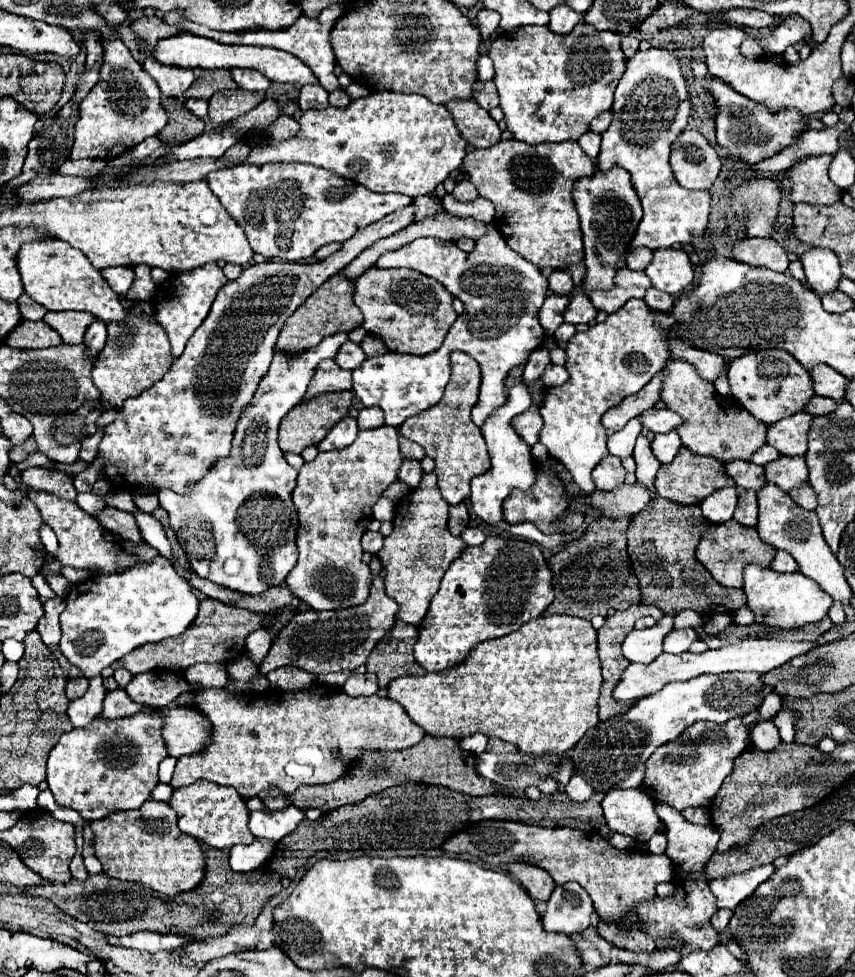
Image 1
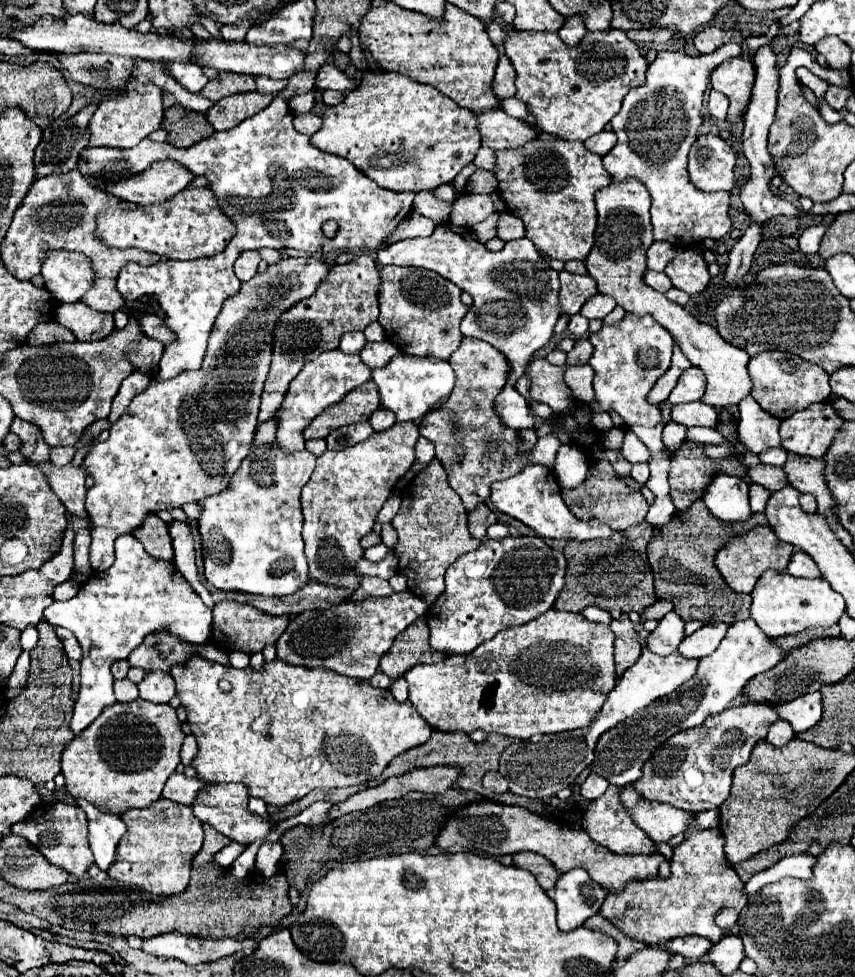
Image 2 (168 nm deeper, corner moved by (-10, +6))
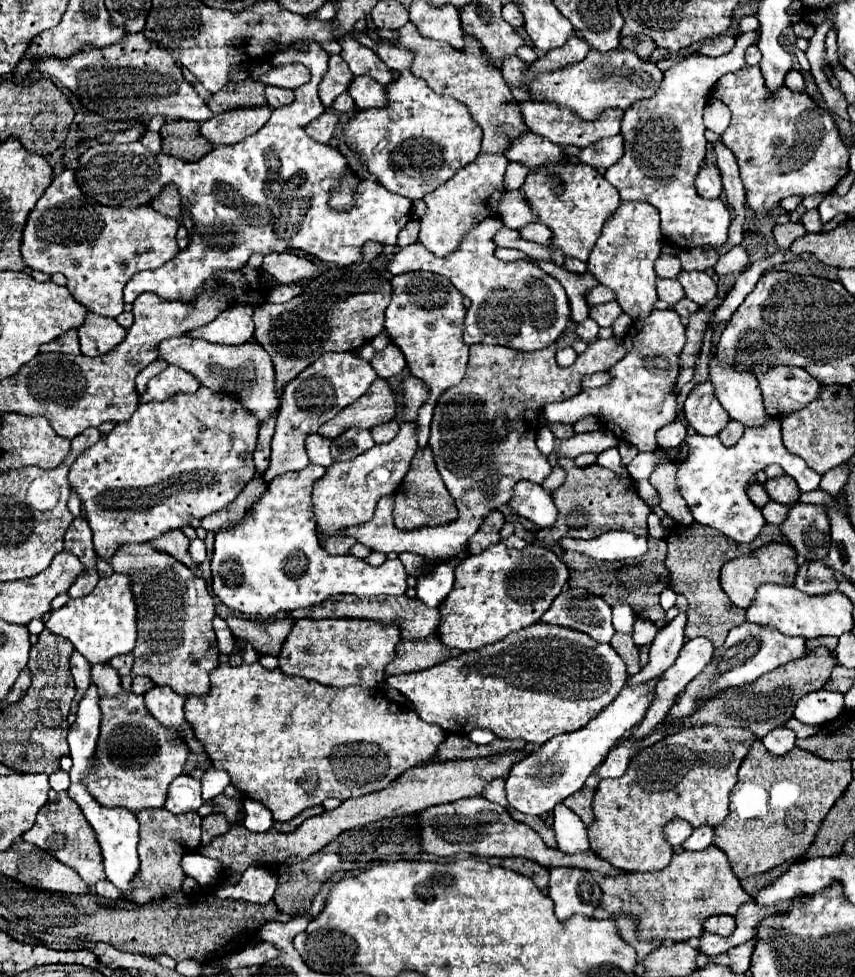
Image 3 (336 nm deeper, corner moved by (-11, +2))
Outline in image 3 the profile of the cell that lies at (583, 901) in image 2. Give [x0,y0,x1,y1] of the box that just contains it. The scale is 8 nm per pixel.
[550,867,602,921]

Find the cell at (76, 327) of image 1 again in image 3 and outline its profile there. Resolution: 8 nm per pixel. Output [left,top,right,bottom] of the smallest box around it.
[76,313,126,357]

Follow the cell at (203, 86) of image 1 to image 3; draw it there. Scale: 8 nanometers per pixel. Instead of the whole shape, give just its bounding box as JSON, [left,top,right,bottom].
[208,77,266,115]

